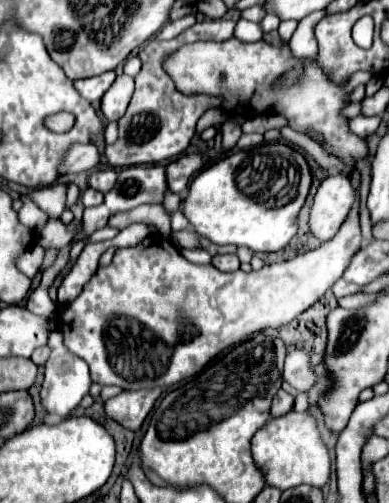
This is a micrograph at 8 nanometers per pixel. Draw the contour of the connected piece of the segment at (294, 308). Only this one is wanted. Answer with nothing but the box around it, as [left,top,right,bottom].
[57,209,361,389]

